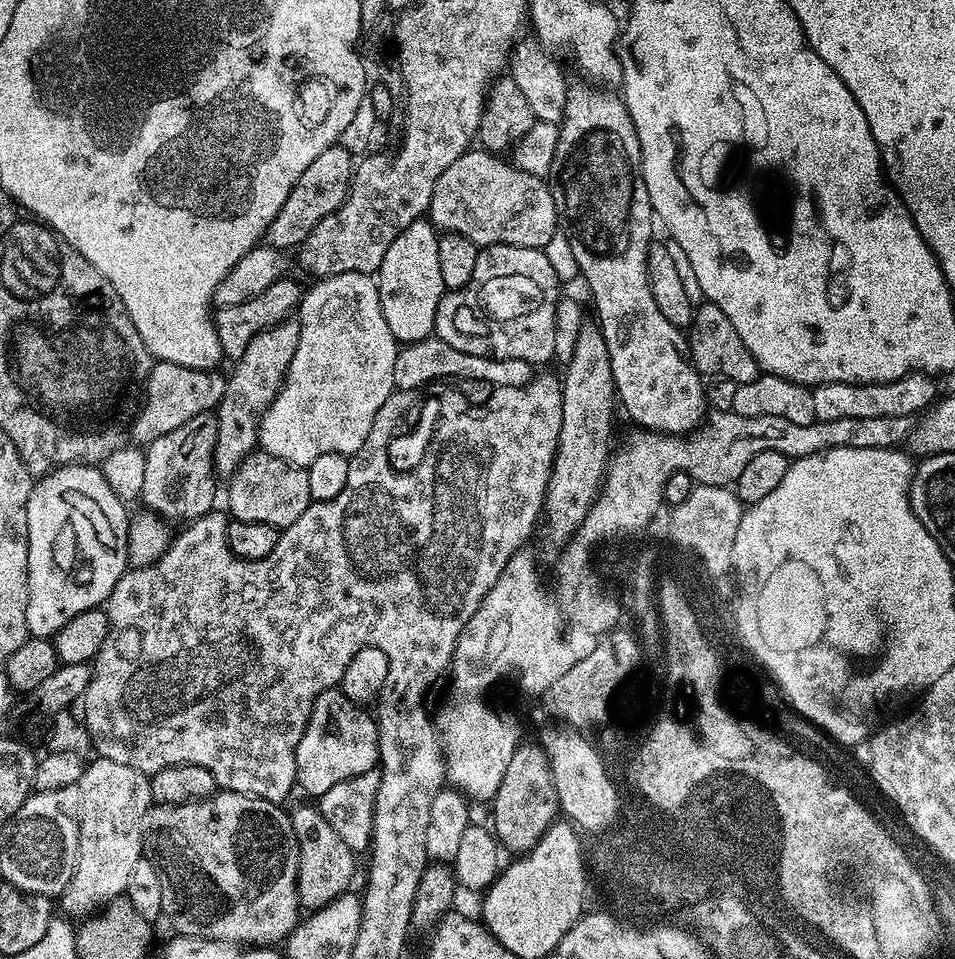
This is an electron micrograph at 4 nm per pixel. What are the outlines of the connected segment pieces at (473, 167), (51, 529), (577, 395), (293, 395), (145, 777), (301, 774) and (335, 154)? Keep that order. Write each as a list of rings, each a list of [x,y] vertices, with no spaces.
[[[469,150],[442,170],[426,216],[441,233],[457,232],[478,246],[509,244],[543,250],[558,230],[558,200],[544,183],[541,177],[526,174],[526,170],[499,155]]]
[[[67,464],[64,468],[55,468],[46,476],[39,477],[33,483],[32,493],[26,502],[26,526],[28,527],[28,605],[26,606],[26,626],[29,637],[55,637],[62,626],[66,626],[78,614],[82,614],[91,608],[99,608],[107,601],[108,596],[114,590],[116,584],[124,577],[124,573],[130,567],[128,559],[128,525],[130,512],[127,512],[125,501],[114,494],[110,488],[110,482],[101,474],[99,467],[91,464]]]
[[[585,322],[578,330],[574,354],[563,371],[562,426],[548,479],[548,491],[544,493],[542,513],[543,523],[548,523],[544,544],[553,554],[559,553],[572,539],[572,533],[580,529],[602,491],[604,473],[608,471],[612,411],[618,408],[618,404],[610,354],[606,350],[606,338],[600,333],[599,323]]]
[[[369,273],[325,276],[313,284],[316,285],[309,292],[307,289],[303,293],[298,309],[300,337],[298,350],[294,350],[294,362],[290,362],[280,393],[260,420],[258,441],[259,447],[274,454],[274,458],[282,458],[305,470],[322,454],[333,452],[349,458],[356,455],[374,426],[378,410],[382,410],[393,394],[394,358],[398,351],[398,341],[383,316],[379,286]]]
[[[105,756],[87,761],[78,787],[78,862],[58,904],[69,912],[65,912],[69,917],[87,918],[127,893],[130,874],[146,852],[146,821],[154,801],[149,773],[134,770],[134,766],[122,766],[122,762],[110,762]]]
[[[327,688],[316,696],[308,724],[296,747],[296,784],[308,798],[319,798],[346,778],[366,774],[379,761],[377,723],[361,705],[355,704],[339,688]]]
[[[339,144],[327,148],[314,162],[310,162],[306,170],[302,170],[302,178],[298,178],[294,190],[290,190],[282,210],[278,210],[274,222],[270,222],[266,233],[267,247],[281,250],[299,249],[318,222],[340,208],[351,187],[353,171],[353,155]]]

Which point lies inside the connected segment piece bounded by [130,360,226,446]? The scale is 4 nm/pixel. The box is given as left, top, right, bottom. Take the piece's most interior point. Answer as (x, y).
(175, 393)

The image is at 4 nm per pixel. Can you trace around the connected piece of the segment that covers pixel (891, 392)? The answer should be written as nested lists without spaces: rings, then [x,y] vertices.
[[[911,372],[910,375],[898,378],[894,382],[881,384],[843,384],[842,382],[818,384],[812,388],[814,414],[817,420],[826,422],[834,422],[838,418],[915,417],[923,413],[937,399],[936,384],[932,380],[935,379],[929,373]]]

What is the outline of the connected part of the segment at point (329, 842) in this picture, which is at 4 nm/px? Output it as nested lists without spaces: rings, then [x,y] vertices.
[[[304,804],[301,808],[291,809],[290,817],[292,819],[292,829],[300,847],[298,878],[296,879],[300,907],[304,910],[326,908],[330,902],[334,902],[353,887],[352,879],[356,876],[357,853],[352,852],[350,846],[346,846],[346,842],[342,842],[342,838],[338,838],[338,830],[334,830],[334,826],[330,826],[330,822],[326,822],[326,818],[322,818],[319,807],[312,805],[311,808],[310,805]]]

